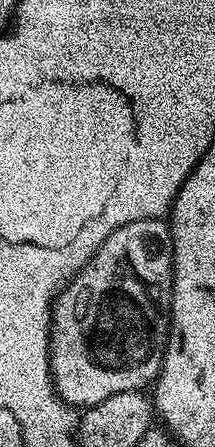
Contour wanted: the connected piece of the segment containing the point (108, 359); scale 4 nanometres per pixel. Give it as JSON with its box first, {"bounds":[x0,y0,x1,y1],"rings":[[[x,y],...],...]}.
{"bounds":[50,220,174,410],"rings":[[[137,220],[120,226],[112,234],[108,234],[108,238],[98,247],[94,257],[71,278],[69,284],[53,301],[50,314],[50,379],[53,381],[56,395],[68,406],[85,410],[91,408],[93,404],[104,402],[104,398],[112,398],[112,394],[145,389],[145,384],[147,383],[147,387],[162,369],[162,354],[166,350],[170,331],[170,287],[174,284],[174,257],[170,251],[169,239],[162,237],[161,240],[158,237],[158,226],[153,220]]]}

